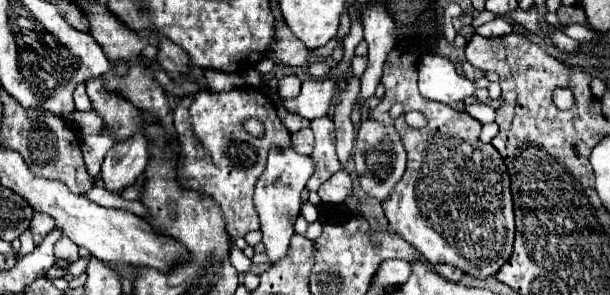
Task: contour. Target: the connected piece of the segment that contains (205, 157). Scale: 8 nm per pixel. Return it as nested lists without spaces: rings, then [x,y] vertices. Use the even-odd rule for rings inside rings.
[[[232,89],[222,93],[202,91],[192,97],[188,113],[192,113],[192,121],[188,121],[190,127],[178,135],[182,153],[178,161],[178,181],[194,191],[204,189],[218,201],[226,215],[228,235],[232,239],[260,229],[258,213],[252,203],[256,181],[266,167],[268,149],[290,147],[290,133],[278,119],[274,103],[256,89]],[[250,115],[262,119],[266,127],[264,137],[256,139],[244,131],[242,119]]]

